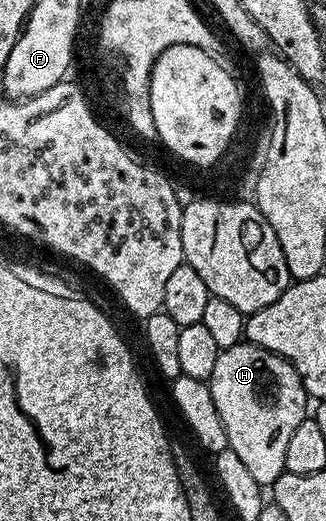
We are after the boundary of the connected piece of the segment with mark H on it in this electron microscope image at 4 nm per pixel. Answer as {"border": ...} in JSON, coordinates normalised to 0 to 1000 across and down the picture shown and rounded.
{"border":[[[739,658],[675,674],[669,697],[656,697],[644,737],[656,781],[669,781],[669,797],[693,820],[699,860],[718,866],[718,873],[730,873],[730,881],[742,881],[748,894],[767,902],[767,912],[779,912],[801,935],[831,935],[871,908],[877,856],[890,852],[890,841],[914,812],[936,808],[951,793],[951,764],[933,749],[914,712],[902,712],[896,699],[847,678],[770,658]]]}

